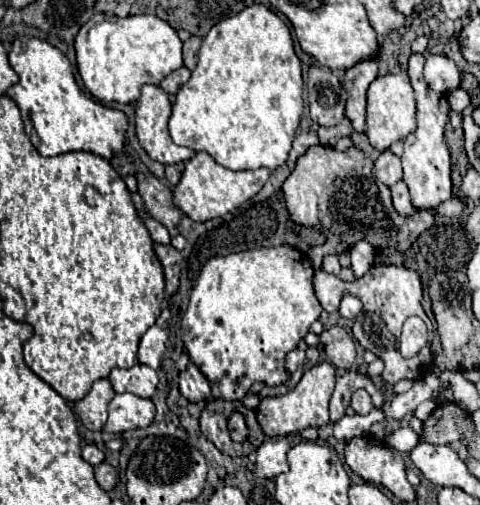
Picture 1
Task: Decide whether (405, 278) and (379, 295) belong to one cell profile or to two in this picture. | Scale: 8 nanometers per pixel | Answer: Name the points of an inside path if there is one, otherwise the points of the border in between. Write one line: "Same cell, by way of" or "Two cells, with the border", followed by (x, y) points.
Same cell, by way of (391, 285)

